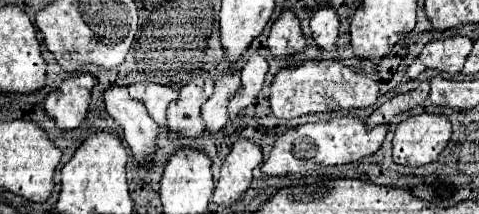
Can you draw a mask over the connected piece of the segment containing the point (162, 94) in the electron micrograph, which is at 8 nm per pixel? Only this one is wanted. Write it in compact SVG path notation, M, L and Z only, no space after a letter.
M135 83L129 87L129 95L133 99L141 99L155 119L157 125L165 125L165 115L169 103L179 95L177 85L159 85L159 83Z

